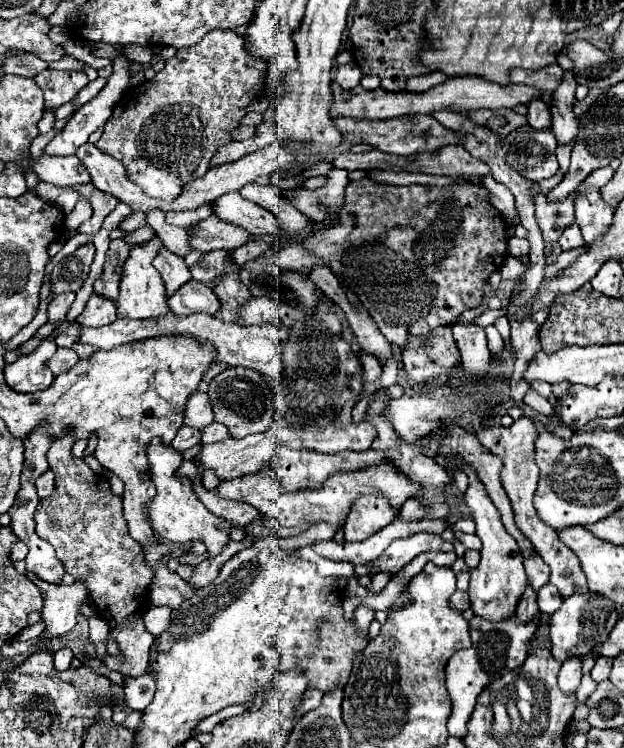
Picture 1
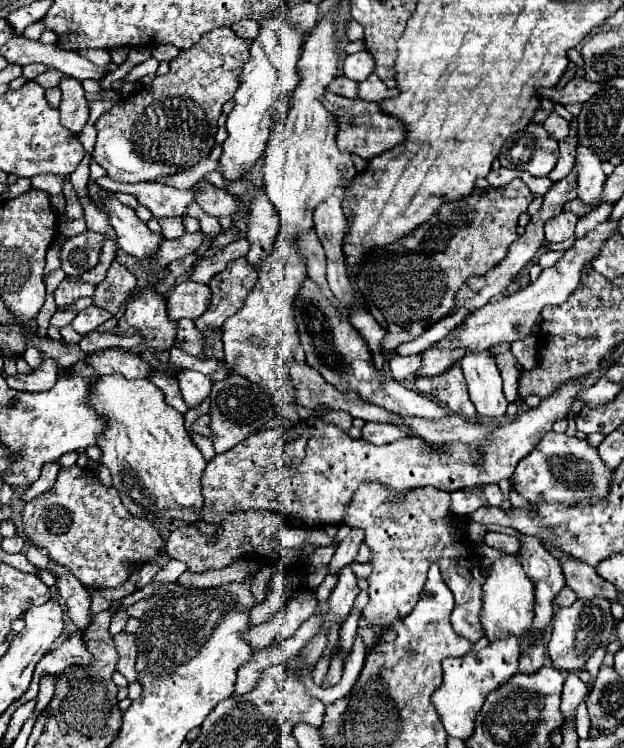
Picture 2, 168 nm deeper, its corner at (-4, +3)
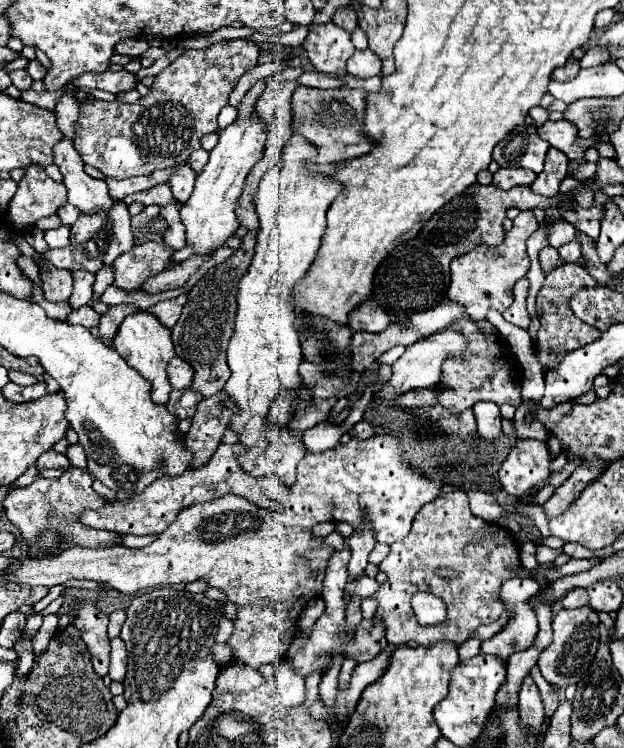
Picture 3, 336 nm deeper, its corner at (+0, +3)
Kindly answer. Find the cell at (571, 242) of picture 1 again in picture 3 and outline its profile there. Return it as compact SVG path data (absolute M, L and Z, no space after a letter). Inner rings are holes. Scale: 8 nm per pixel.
M548 246L540 250L539 252L539 262L541 269L544 272L548 272L553 269L559 259L558 250L553 248L553 250L548 250Z

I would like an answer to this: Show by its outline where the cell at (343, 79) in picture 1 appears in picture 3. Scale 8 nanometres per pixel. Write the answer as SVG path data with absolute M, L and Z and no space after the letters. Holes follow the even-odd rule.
M356 50L352 58L348 60L348 74L356 78L368 78L368 76L378 76L382 68L380 58L372 50Z

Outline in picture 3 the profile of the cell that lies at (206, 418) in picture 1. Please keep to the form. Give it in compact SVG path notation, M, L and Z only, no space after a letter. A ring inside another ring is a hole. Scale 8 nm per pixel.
M176 356L168 364L168 380L170 380L174 390L188 390L192 386L194 372L192 372L192 368L182 358Z

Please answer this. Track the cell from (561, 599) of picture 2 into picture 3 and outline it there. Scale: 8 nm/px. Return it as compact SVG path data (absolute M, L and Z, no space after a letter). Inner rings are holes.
M574 588L560 600L560 604L562 604L562 608L580 608L580 606L588 604L588 594L584 588Z

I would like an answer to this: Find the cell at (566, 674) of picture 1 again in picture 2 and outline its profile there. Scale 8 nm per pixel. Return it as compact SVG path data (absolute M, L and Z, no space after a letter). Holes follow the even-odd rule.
M568 674L564 682L562 706L560 706L560 712L566 722L576 720L576 708L584 702L586 694L588 694L588 686L576 674Z

